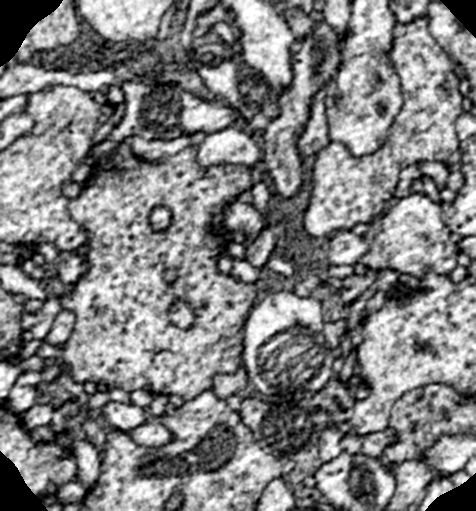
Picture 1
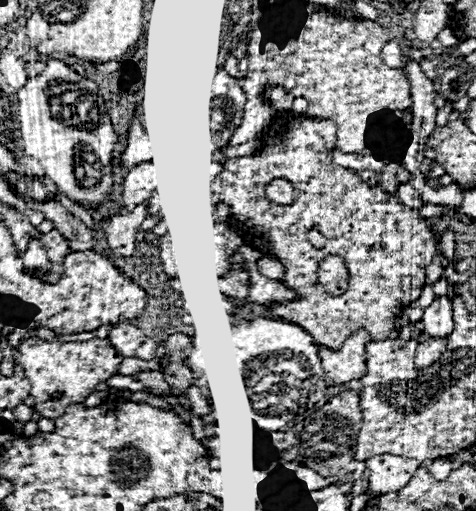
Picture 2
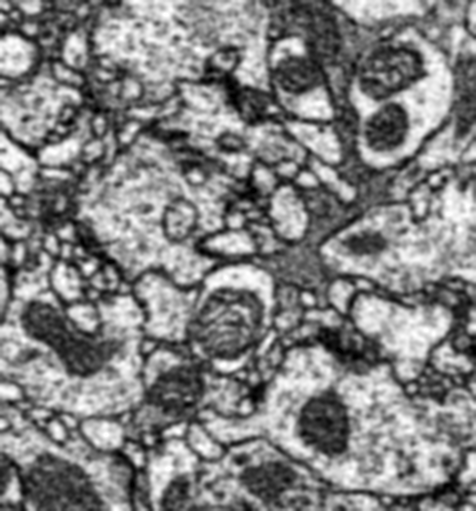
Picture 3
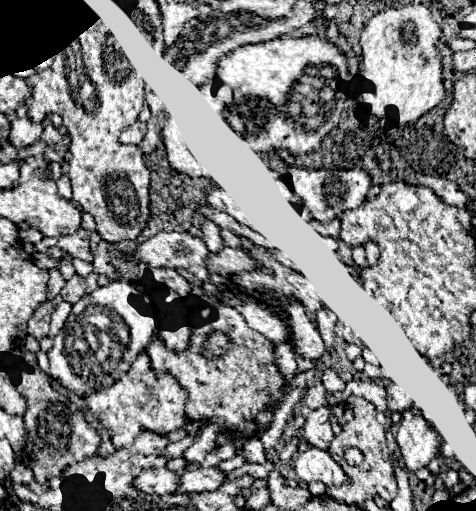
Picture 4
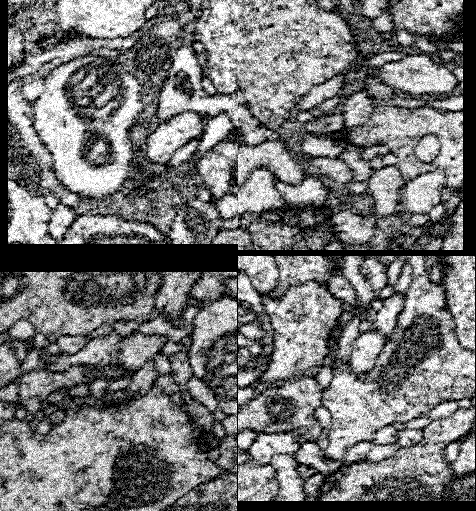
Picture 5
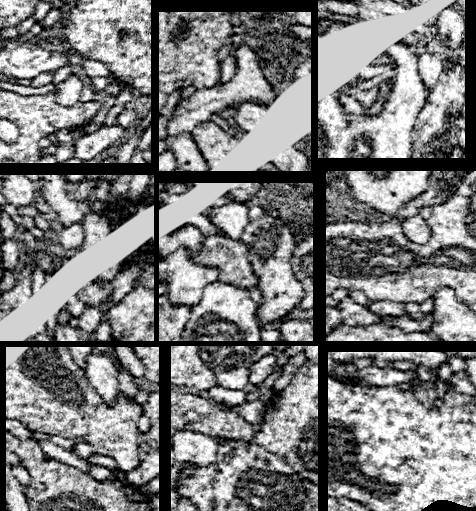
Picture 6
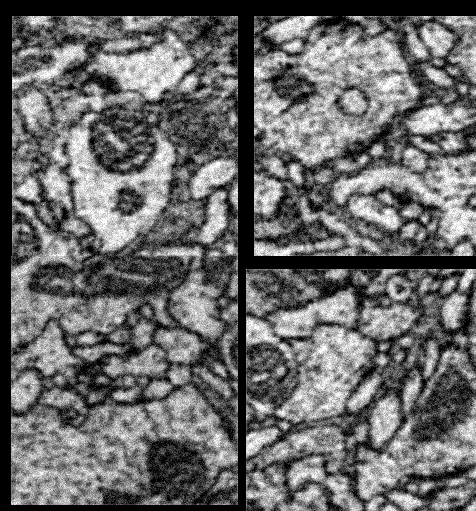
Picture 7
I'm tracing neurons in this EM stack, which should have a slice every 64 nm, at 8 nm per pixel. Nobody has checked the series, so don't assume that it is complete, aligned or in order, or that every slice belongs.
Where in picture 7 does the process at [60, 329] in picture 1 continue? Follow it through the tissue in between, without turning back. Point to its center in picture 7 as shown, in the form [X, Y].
[367, 209]

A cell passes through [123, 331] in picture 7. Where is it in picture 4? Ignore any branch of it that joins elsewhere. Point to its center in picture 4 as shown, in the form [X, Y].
[63, 189]

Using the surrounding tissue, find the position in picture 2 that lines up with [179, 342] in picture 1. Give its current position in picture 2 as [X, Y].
[354, 294]

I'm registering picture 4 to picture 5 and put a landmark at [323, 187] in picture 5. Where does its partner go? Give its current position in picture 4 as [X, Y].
[296, 383]

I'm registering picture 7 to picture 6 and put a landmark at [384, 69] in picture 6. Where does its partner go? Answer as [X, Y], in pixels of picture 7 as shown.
[103, 128]

